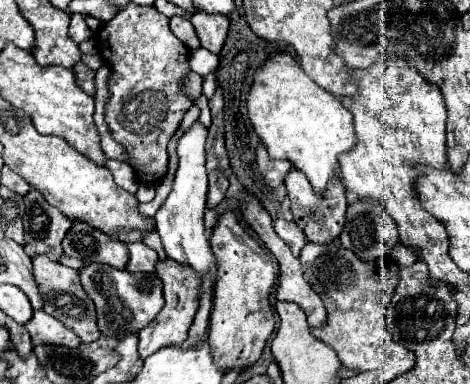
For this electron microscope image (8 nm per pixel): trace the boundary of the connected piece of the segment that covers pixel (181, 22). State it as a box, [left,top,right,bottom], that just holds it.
[170,16,200,50]

